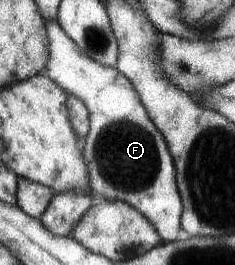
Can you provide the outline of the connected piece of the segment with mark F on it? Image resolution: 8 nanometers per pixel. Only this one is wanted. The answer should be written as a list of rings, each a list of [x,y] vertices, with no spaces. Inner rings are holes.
[[[49,19],[45,22],[45,31],[47,39],[49,39],[49,61],[45,65],[43,74],[59,85],[67,94],[71,93],[71,95],[79,97],[90,113],[89,131],[85,135],[81,149],[82,155],[85,157],[85,165],[87,165],[87,173],[89,173],[89,185],[93,189],[92,193],[99,193],[107,200],[122,201],[135,207],[153,224],[161,242],[177,240],[177,234],[181,229],[183,203],[178,191],[175,162],[163,133],[157,129],[149,117],[137,89],[116,67],[105,66],[91,59],[63,31],[55,19]]]

